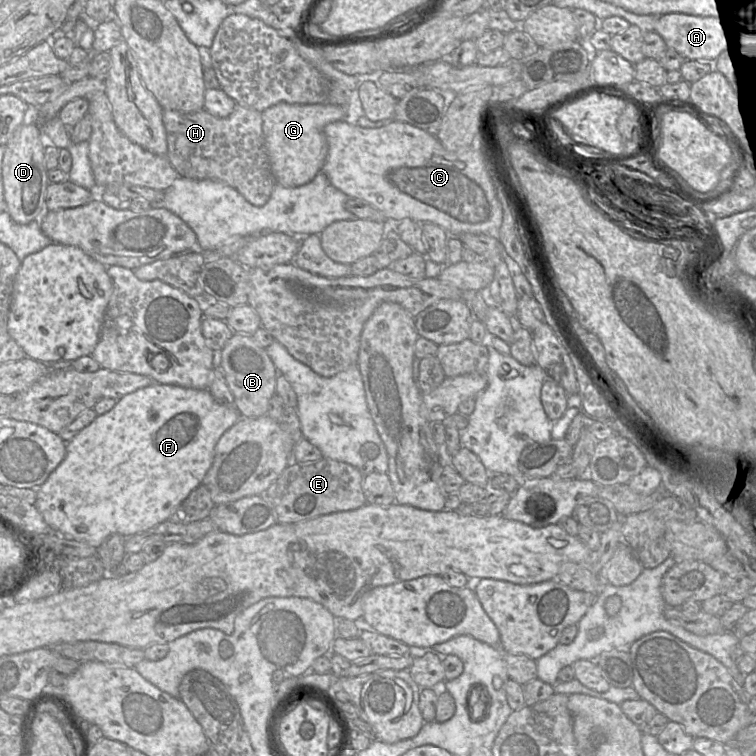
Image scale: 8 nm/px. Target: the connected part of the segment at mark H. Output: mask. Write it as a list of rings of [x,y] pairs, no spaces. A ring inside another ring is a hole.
[[[237,104],[233,112],[225,118],[215,117],[204,109],[194,113],[164,110],[163,124],[168,144],[166,157],[180,177],[195,180],[211,179],[223,182],[236,189],[248,202],[255,206],[263,206],[268,202],[276,185],[276,180],[271,170],[265,146],[262,112]]]

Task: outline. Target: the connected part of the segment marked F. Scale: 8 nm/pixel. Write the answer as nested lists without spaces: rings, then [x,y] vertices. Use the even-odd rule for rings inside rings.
[[[153,385],[141,388],[117,400],[116,405],[103,415],[96,418],[82,429],[66,444],[66,456],[60,465],[49,475],[47,480],[36,489],[36,507],[45,522],[55,530],[63,533],[66,539],[86,542],[92,547],[100,547],[111,535],[120,534],[125,537],[144,532],[154,526],[169,520],[177,507],[188,495],[203,482],[210,469],[214,449],[220,437],[241,418],[234,406],[225,406],[218,403],[208,389],[184,388],[176,385]]]

